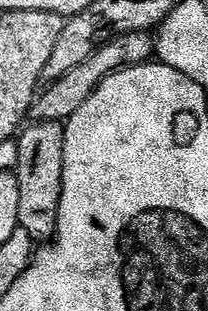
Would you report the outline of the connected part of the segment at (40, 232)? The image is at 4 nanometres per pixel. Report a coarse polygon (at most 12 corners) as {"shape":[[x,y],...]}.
{"shape":[[63,121],[17,137],[20,222],[36,242],[58,233]]}

